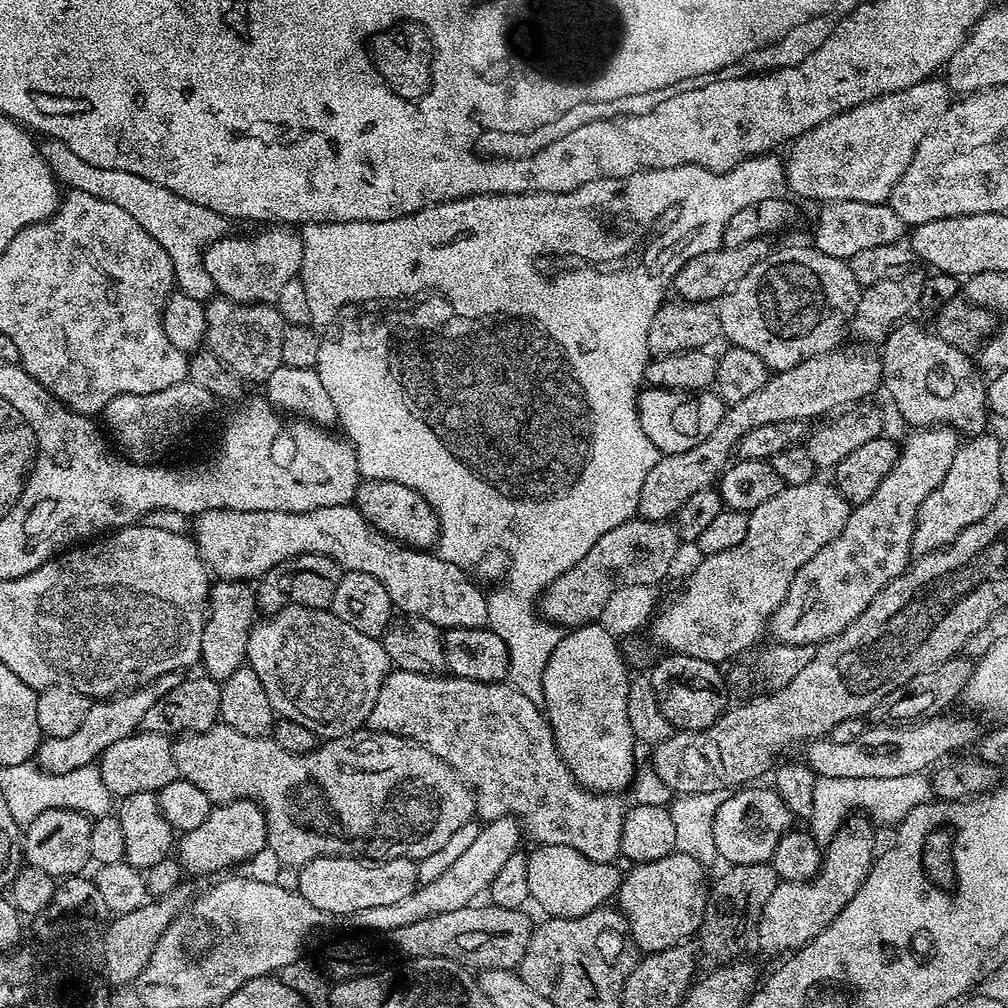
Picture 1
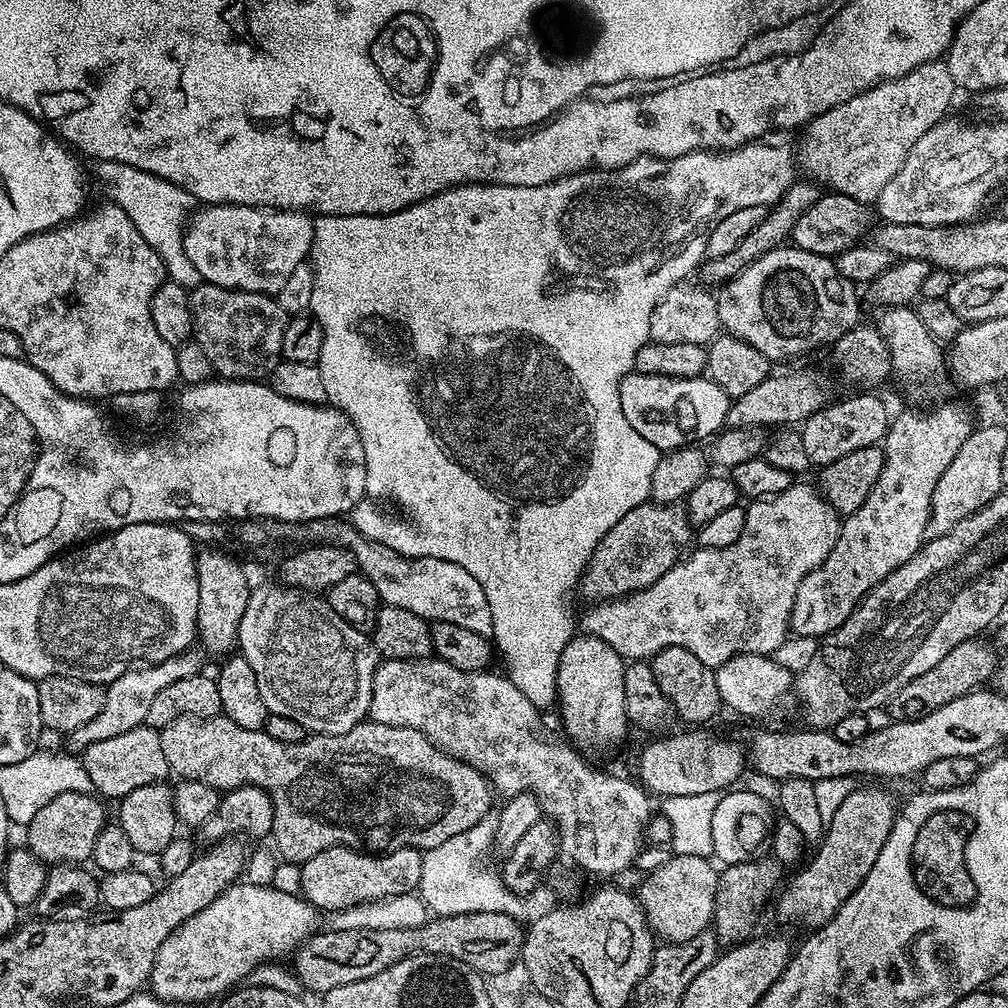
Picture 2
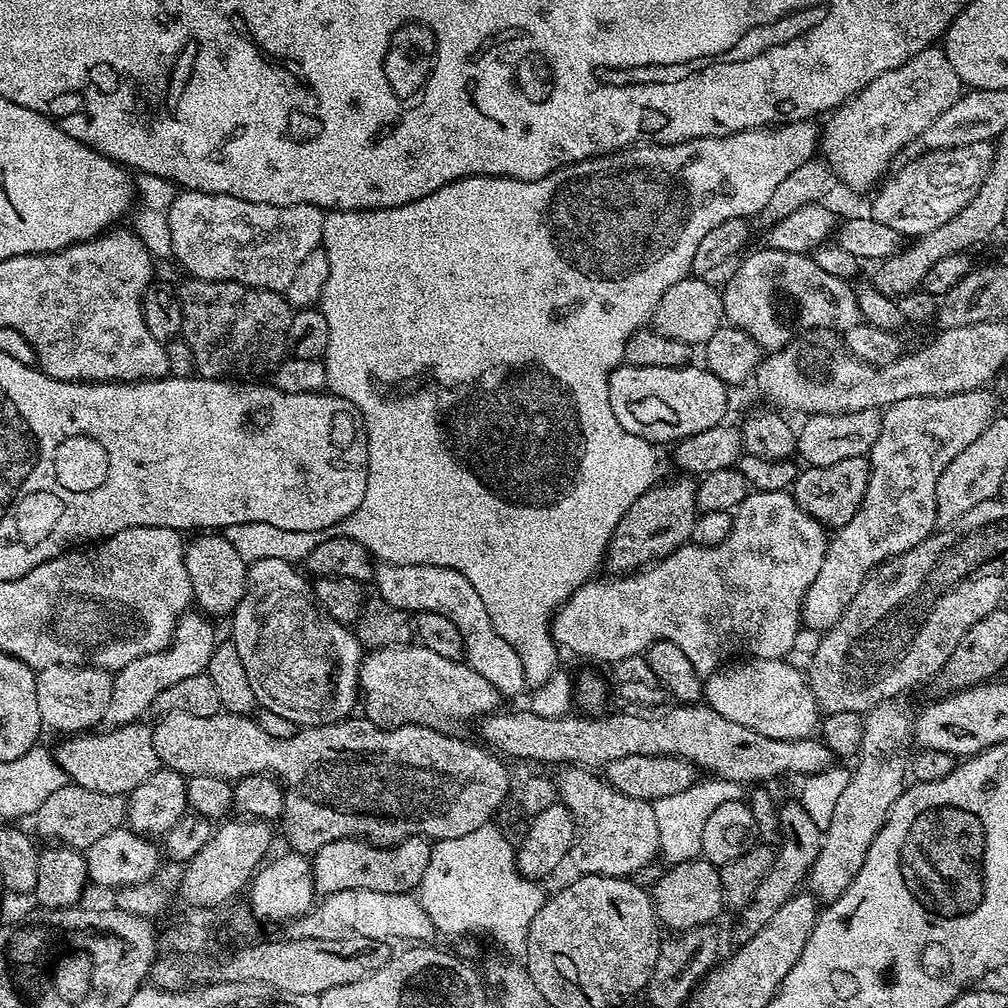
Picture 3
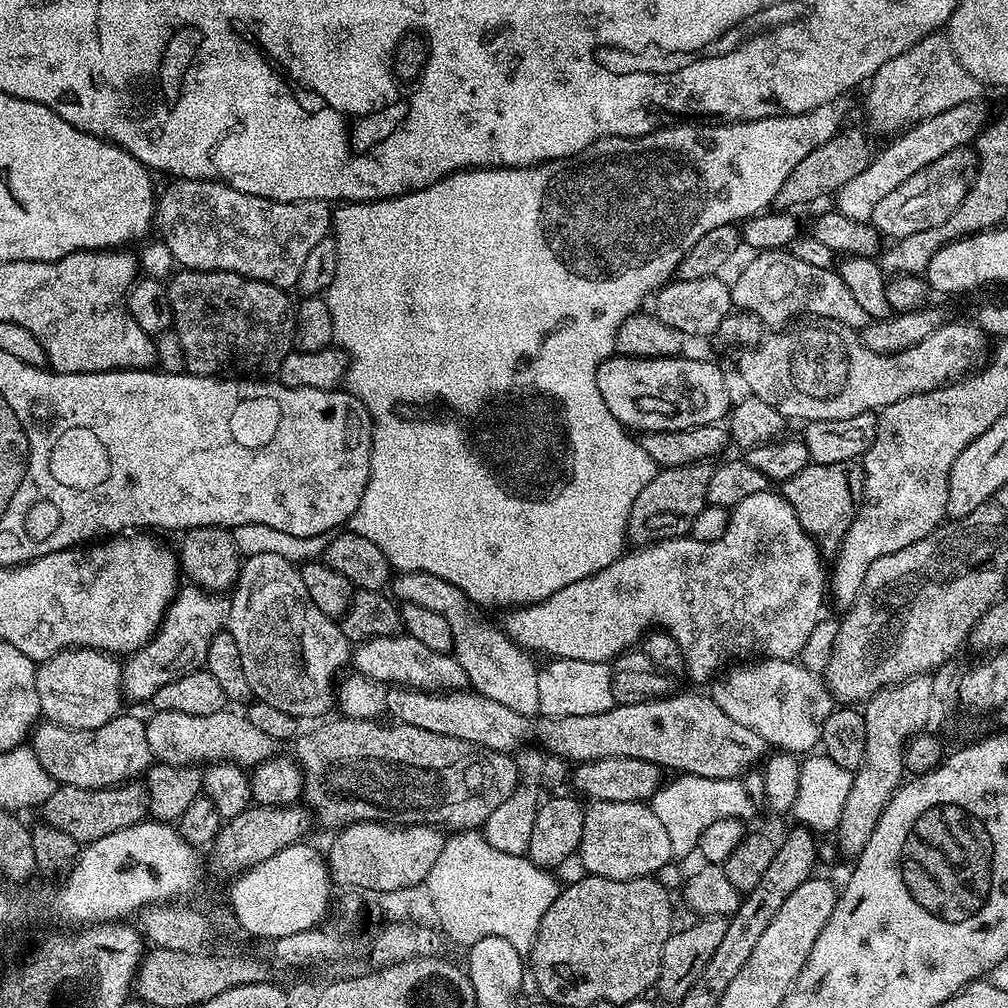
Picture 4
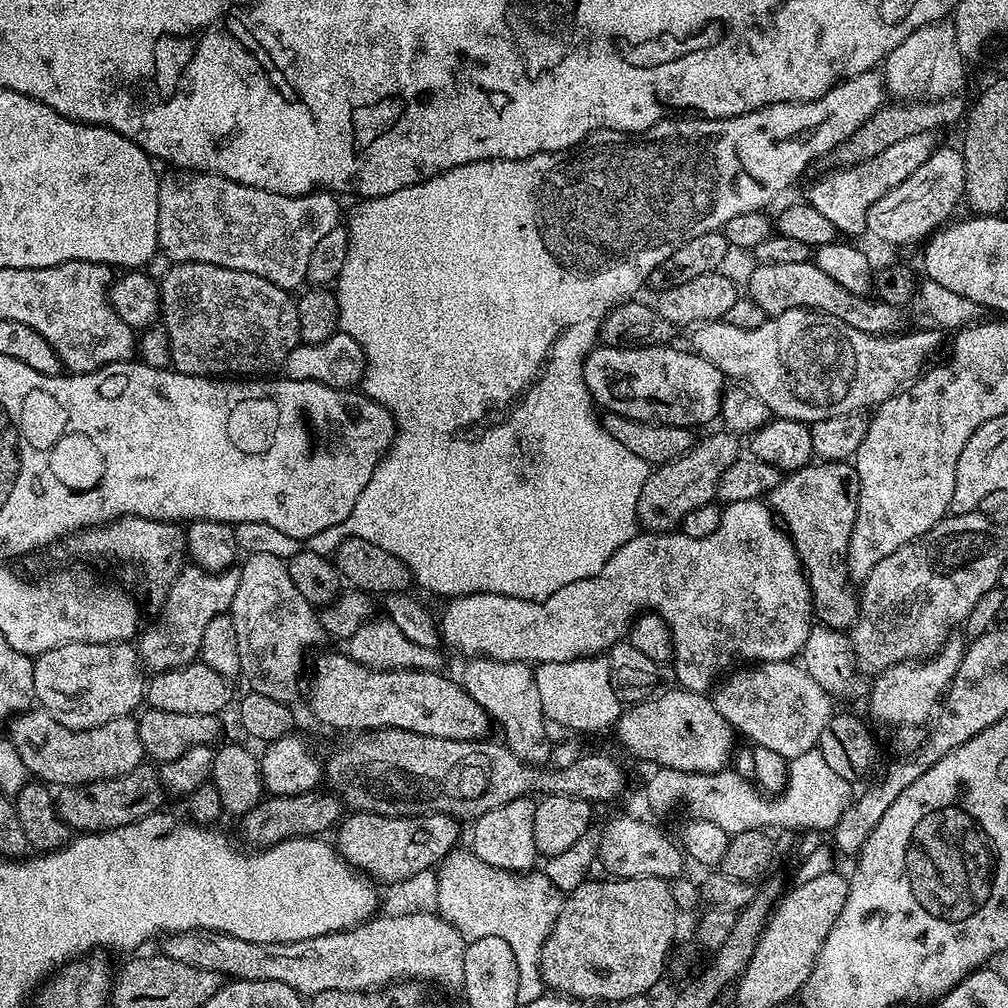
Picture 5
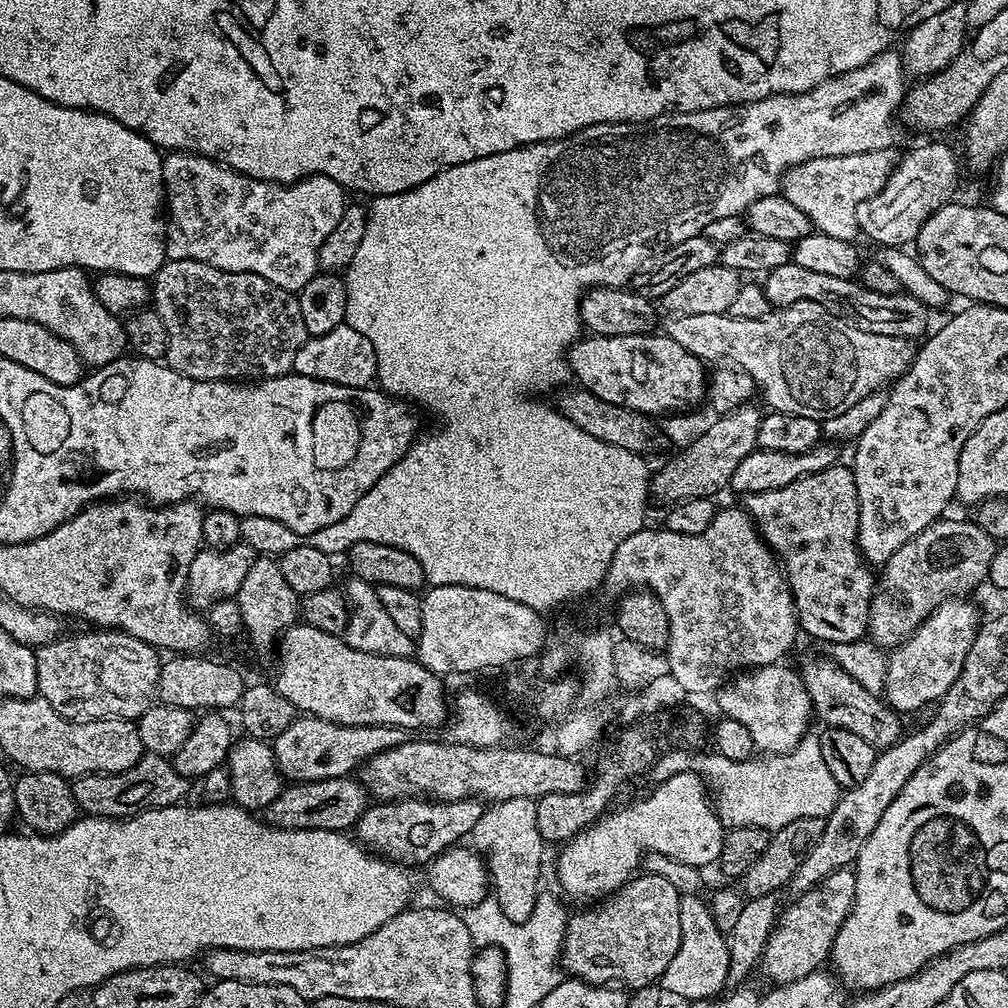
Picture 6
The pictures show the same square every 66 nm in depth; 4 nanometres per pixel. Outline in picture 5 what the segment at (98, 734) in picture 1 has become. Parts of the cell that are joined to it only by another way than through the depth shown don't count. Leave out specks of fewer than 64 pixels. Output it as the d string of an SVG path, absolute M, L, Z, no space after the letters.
M192 562L181 568L166 593L164 622L139 637L143 663L153 673L193 663L199 657L204 627L210 623L210 618L225 615L231 609L239 577L240 570L236 566L222 572L208 572Z

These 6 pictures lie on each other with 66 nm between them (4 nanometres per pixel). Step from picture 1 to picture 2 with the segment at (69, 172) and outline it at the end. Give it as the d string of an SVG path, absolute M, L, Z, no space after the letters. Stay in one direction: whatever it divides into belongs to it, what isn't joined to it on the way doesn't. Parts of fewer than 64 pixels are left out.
M98 160L95 161L94 167L97 174L104 179L105 186L108 187L107 199L122 210L126 210L130 222L138 226L138 234L142 234L142 238L146 238L146 242L150 242L150 246L154 246L154 250L162 258L167 279L189 290L201 283L198 270L194 270L190 258L186 258L184 249L186 225L194 212L191 194L174 186L174 182L166 182L134 166Z

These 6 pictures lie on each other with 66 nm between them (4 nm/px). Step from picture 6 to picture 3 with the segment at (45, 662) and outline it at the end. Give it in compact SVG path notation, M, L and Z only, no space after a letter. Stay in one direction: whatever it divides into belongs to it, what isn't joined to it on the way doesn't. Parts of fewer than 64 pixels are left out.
M59 664L36 672L38 714L45 729L53 728L60 734L79 734L95 729L110 706L112 676L102 668Z

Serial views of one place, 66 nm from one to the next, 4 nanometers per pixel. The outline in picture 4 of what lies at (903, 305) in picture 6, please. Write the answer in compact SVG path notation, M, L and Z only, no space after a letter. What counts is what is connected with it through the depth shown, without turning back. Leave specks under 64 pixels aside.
M773 250L753 255L753 260L740 272L740 277L731 281L732 303L741 312L749 312L757 315L764 326L776 330L797 318L807 317L809 314L819 314L842 322L846 326L860 330L869 323L869 316L862 310L861 304L853 297L846 283L840 277L839 271L819 269L810 266L809 263L802 262L799 258L794 258L787 250Z

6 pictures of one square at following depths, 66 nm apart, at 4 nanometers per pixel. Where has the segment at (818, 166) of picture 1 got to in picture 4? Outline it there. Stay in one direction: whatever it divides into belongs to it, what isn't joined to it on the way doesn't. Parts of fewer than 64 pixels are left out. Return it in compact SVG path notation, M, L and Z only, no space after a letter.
M944 34L922 38L910 46L910 50L898 54L898 58L890 58L890 62L873 74L867 88L868 120L878 131L892 132L888 134L899 133L919 120L942 114L942 110L950 110L950 106L979 100L986 92L985 85L958 62Z

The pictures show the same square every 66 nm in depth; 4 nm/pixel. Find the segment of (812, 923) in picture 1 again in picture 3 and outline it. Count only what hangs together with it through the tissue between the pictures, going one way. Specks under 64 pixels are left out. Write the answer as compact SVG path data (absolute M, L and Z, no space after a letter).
M904 698L883 700L869 712L863 713L863 717L864 733L858 759L855 761L856 768L851 769L846 790L835 805L828 828L823 829L820 853L808 871L807 891L820 902L837 900L846 886L854 882L894 802L898 802L906 787L906 760L904 762L900 757L900 751L914 732L914 708L912 712Z

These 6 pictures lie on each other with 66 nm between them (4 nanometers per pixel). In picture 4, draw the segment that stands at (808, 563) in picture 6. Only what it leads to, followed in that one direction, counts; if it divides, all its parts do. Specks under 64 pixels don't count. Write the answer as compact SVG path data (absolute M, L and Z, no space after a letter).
M855 460L833 464L808 463L794 478L783 481L782 495L794 506L802 530L812 537L825 557L835 557L846 530L856 517L860 499L864 496L864 469Z

